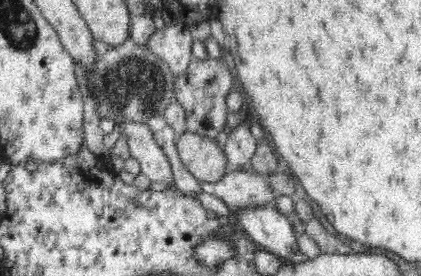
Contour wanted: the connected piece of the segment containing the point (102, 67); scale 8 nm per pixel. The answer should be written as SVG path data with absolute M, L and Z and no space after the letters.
M131 38L118 45L109 45L102 41L92 42L96 51L96 62L86 72L88 88L96 104L98 116L111 118L115 124L124 121L147 123L154 115L164 114L164 110L174 98L175 77L158 55L144 44L140 46Z

